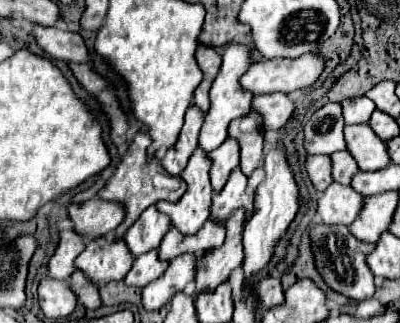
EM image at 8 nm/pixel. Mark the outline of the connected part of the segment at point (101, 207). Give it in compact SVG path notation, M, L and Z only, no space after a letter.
M92 198L82 204L70 204L68 216L74 222L74 232L86 238L100 238L112 234L112 230L124 220L124 208L116 202Z

